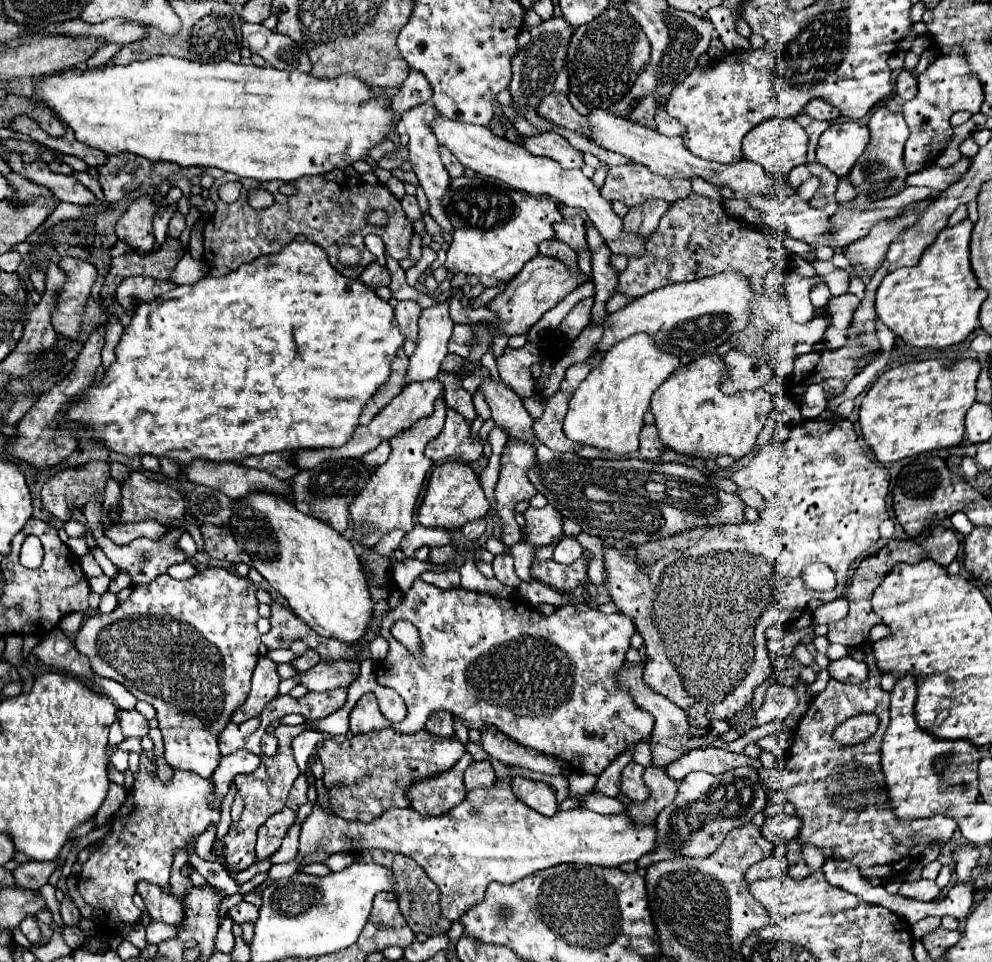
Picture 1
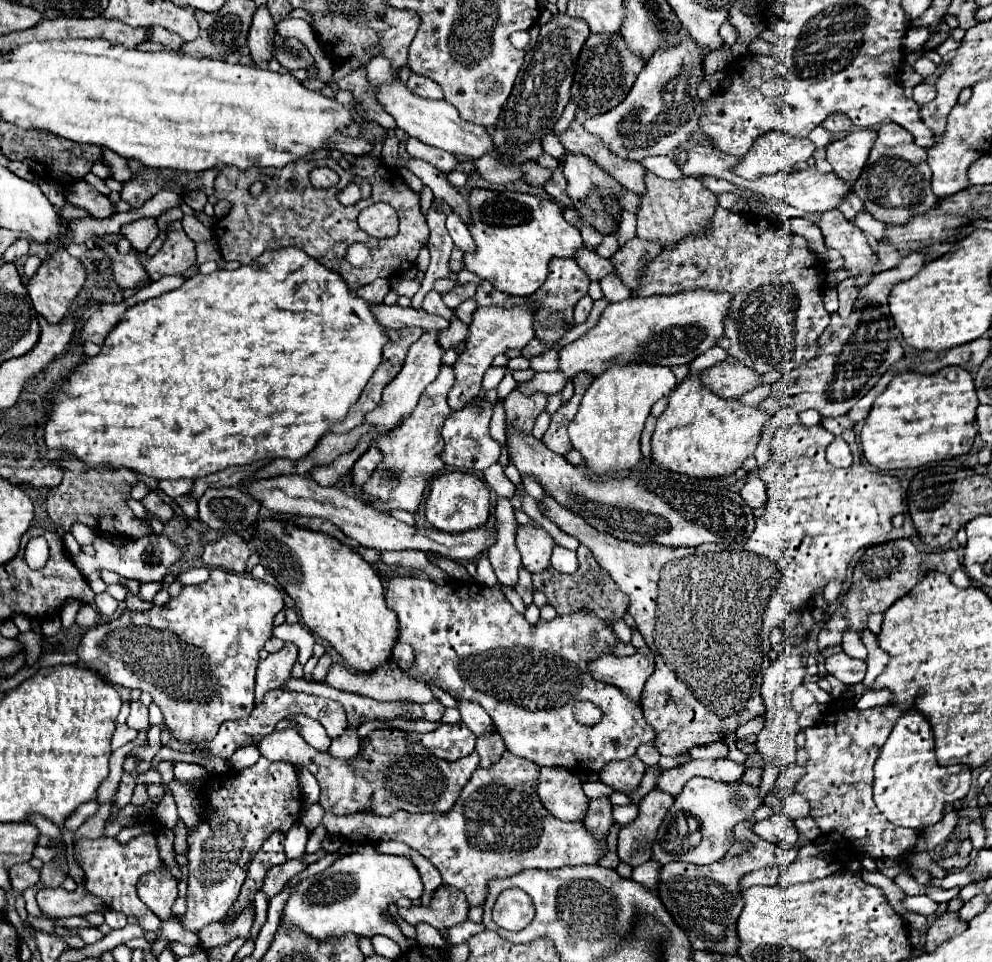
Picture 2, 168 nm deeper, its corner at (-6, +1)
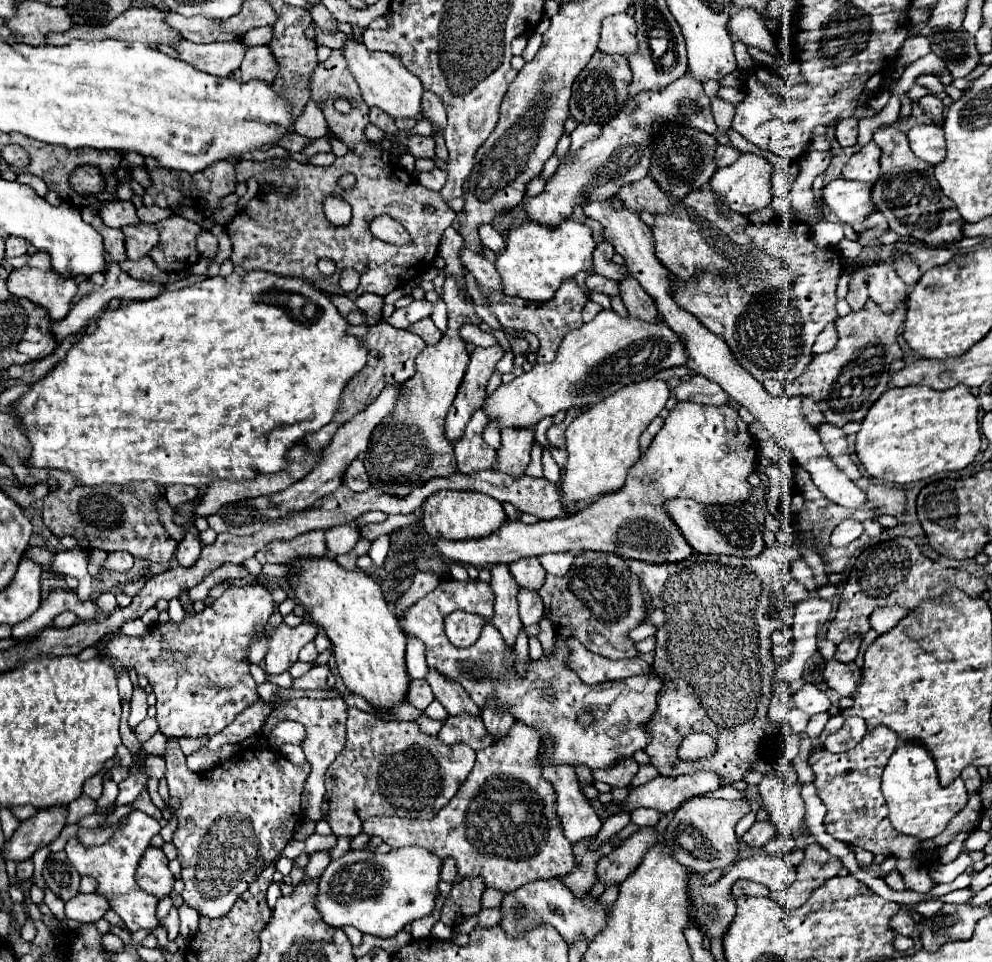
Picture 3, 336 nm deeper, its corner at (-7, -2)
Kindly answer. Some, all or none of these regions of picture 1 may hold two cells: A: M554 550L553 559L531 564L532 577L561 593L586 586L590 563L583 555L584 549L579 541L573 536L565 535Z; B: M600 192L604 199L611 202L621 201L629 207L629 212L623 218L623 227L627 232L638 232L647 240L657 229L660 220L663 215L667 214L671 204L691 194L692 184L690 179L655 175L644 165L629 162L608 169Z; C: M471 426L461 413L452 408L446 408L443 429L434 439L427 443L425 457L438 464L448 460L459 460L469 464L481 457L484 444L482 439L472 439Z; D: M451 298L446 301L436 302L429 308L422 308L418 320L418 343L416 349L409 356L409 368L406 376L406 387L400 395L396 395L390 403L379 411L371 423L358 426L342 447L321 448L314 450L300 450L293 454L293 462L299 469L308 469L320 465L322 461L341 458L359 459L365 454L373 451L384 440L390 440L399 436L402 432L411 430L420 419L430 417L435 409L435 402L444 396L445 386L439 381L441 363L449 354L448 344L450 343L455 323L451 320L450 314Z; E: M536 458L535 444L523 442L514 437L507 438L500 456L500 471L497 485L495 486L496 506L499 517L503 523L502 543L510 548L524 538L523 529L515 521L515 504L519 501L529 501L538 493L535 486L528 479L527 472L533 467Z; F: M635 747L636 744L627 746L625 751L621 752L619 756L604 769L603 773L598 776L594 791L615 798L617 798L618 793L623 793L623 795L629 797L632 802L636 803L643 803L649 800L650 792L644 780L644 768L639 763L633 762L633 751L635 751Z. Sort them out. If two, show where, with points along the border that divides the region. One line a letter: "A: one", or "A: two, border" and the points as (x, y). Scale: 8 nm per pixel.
A: two, border (582, 555), (573, 562), (566, 564), (553, 560)
B: two, border (671, 203), (662, 198), (650, 198), (629, 208)
C: one
D: two, border (437, 378), (433, 377), (406, 384)
E: one
F: two, border (632, 762), (629, 762), (621, 771), (620, 792)

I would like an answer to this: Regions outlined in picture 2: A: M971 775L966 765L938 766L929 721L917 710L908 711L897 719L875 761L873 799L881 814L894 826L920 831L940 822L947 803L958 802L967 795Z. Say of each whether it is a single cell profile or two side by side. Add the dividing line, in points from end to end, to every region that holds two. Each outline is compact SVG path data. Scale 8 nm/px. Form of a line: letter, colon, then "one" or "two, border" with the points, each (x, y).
A: one

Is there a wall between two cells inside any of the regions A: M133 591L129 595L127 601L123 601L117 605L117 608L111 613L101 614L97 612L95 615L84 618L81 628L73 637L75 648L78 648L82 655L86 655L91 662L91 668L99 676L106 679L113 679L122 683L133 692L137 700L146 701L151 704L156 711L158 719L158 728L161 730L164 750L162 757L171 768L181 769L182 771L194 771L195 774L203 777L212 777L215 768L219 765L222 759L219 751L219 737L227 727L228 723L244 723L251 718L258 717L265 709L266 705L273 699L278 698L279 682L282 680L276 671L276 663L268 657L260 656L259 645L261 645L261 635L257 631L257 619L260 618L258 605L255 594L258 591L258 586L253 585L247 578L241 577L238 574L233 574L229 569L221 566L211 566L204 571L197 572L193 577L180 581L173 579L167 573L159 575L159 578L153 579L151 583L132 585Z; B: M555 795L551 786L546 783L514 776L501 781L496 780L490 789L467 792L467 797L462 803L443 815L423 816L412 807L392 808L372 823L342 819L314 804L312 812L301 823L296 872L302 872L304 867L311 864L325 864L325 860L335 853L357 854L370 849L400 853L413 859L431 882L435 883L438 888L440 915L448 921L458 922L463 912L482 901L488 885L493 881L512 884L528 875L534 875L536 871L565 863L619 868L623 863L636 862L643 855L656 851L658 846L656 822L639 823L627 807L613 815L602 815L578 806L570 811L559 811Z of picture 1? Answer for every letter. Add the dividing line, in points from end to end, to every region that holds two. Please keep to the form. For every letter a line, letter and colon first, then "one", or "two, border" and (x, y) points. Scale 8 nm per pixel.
A: two, border (259, 655), (251, 673), (251, 682), (246, 697), (231, 713), (230, 722)
B: two, border (509, 779), (508, 785), (513, 794), (533, 810), (550, 816), (557, 809)

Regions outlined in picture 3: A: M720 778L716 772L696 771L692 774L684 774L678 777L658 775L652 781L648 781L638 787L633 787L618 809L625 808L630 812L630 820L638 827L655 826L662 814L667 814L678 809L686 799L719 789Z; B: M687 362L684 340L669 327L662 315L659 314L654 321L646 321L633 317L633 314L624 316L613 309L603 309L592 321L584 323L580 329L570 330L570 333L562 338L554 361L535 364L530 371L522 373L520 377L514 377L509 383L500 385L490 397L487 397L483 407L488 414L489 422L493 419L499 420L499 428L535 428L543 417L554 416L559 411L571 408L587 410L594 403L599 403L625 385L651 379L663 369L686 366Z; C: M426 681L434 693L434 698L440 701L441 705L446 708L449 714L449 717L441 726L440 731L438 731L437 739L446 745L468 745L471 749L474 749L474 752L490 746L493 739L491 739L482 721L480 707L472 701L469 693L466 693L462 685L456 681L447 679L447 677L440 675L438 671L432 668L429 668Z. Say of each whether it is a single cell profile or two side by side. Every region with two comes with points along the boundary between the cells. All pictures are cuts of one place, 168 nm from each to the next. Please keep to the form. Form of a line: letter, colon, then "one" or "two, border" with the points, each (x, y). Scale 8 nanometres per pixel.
A: two, border (630, 812), (634, 808), (643, 806), (654, 808), (661, 814)
B: one
C: two, border (449, 716), (465, 712), (480, 718)

